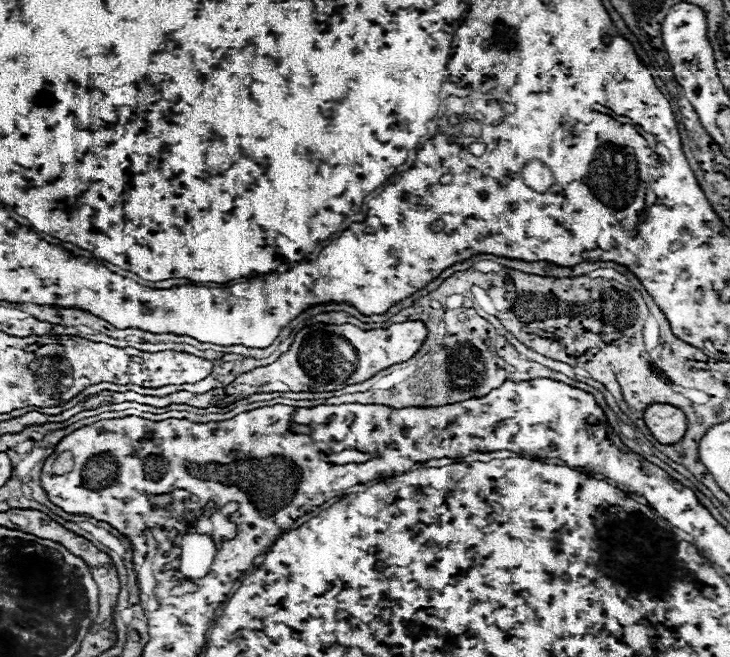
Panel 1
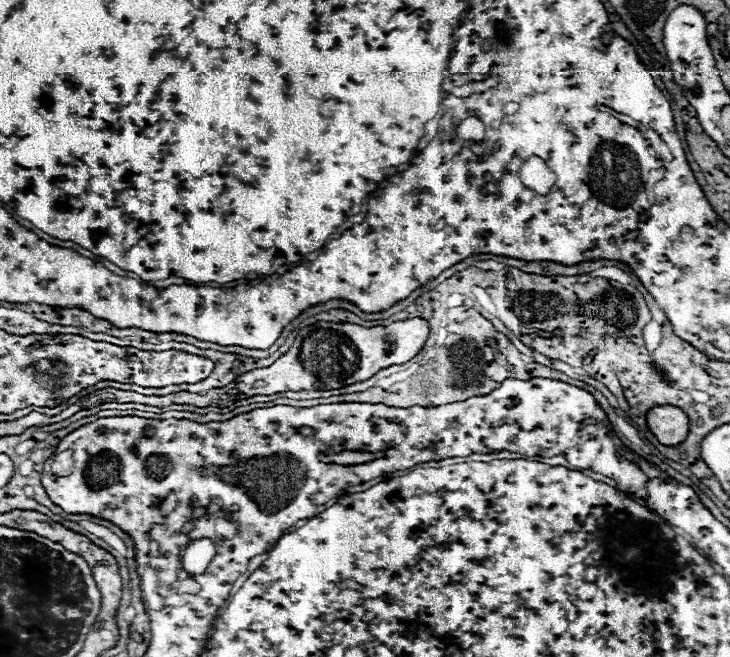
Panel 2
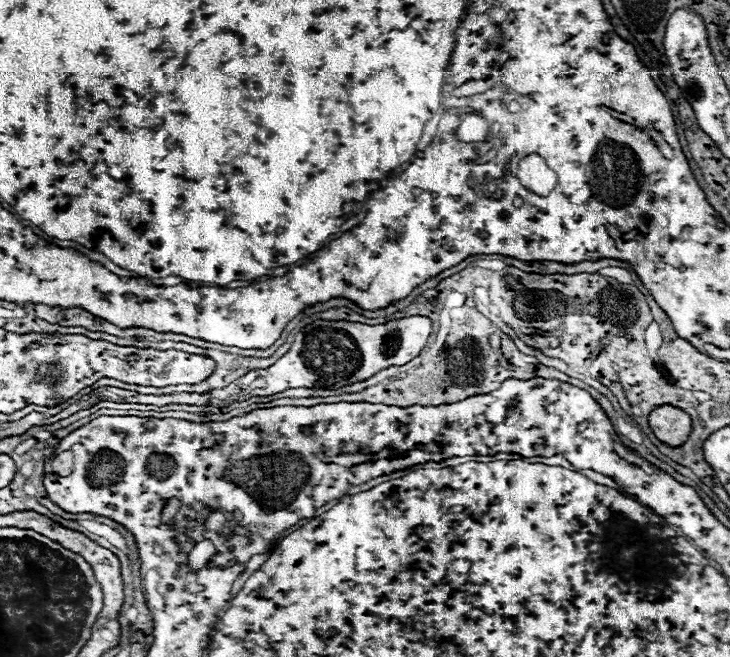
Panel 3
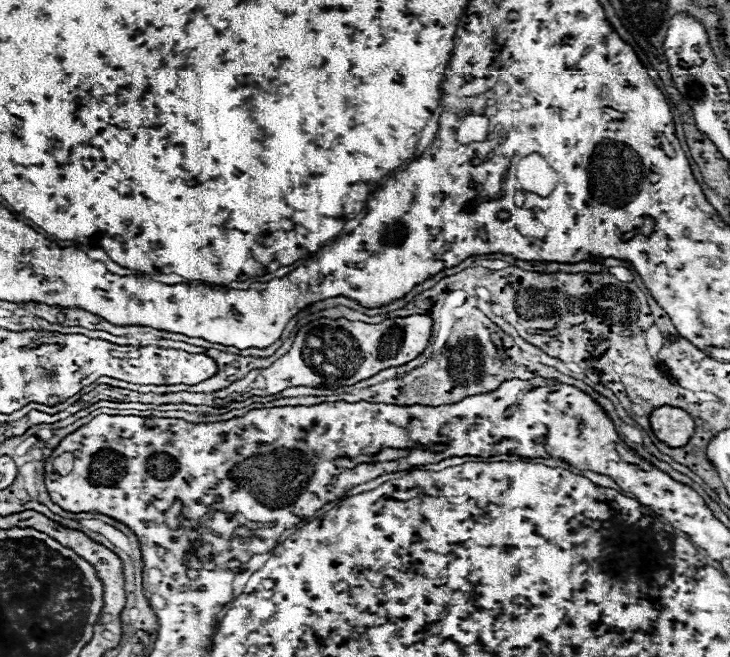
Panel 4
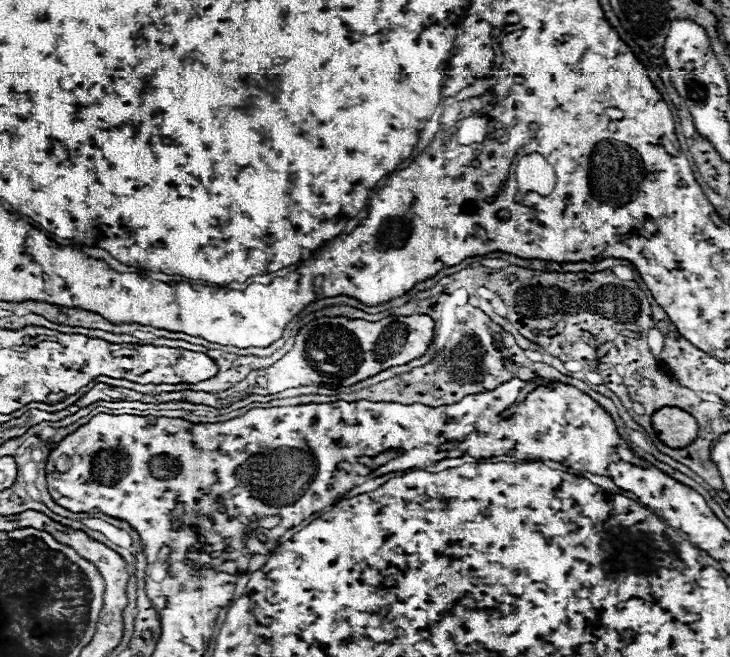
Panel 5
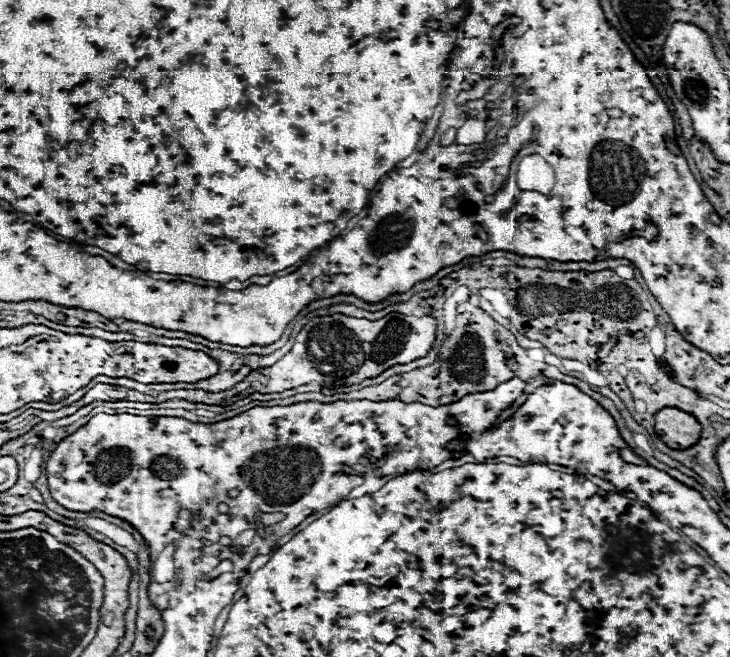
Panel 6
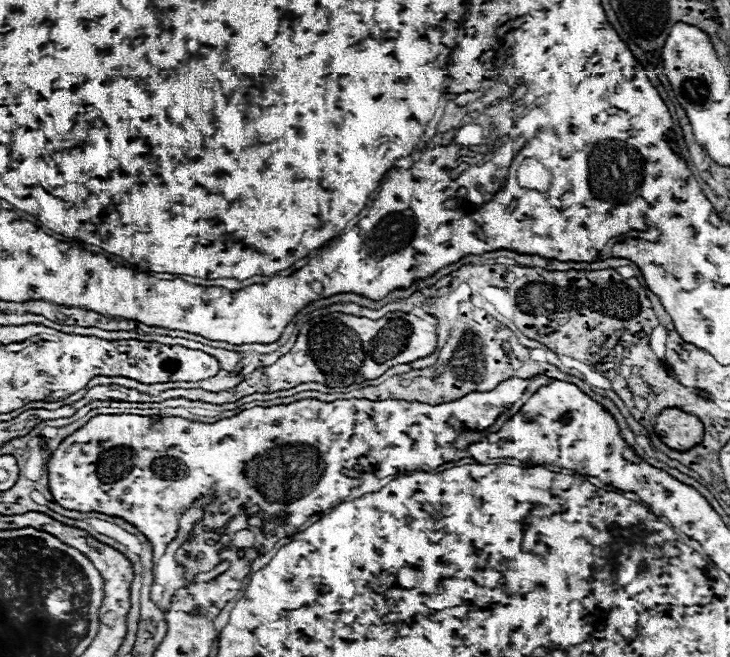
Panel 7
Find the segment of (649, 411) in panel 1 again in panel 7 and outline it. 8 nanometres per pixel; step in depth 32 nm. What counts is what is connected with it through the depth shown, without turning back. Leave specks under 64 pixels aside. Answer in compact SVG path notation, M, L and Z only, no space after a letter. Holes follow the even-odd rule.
M678 408L662 410L656 416L654 430L668 448L680 452L698 446L704 438L704 424L700 422L700 418Z

